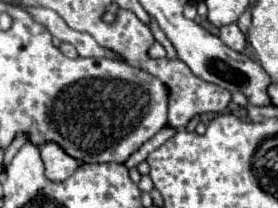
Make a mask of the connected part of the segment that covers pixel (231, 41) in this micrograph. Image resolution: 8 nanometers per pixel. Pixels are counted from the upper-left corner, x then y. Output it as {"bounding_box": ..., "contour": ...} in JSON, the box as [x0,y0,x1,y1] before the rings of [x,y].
{"bounding_box":[220,23,246,51],"contour":[[[236,23],[220,27],[220,39],[234,51],[244,51],[246,49],[246,37],[244,33],[238,29]]]}

